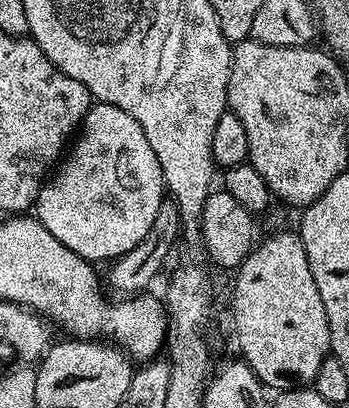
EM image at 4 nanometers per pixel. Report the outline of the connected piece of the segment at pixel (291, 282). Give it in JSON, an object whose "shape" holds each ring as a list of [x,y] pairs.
{"shape":[[[294,230],[281,231],[264,243],[263,240],[256,242],[234,275],[235,300],[231,303],[231,315],[235,318],[235,339],[243,354],[240,355],[242,362],[248,363],[264,388],[272,392],[311,387],[321,365],[331,355],[331,338],[325,305],[321,305],[321,293],[317,293],[317,281],[313,281],[313,269],[309,269],[309,257],[305,257],[305,245],[298,234]]]}

